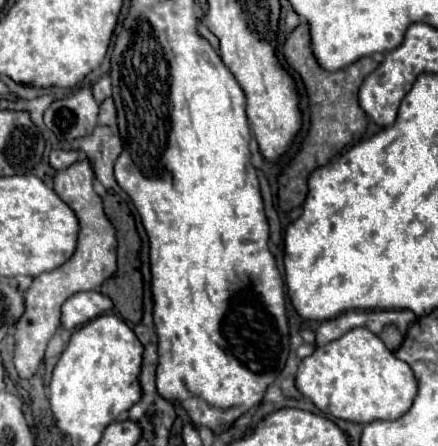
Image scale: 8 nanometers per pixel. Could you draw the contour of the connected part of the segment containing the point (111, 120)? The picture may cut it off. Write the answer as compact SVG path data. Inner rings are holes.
M111 98L103 100L99 106L99 124L101 126L115 126L117 114L115 114L115 104Z

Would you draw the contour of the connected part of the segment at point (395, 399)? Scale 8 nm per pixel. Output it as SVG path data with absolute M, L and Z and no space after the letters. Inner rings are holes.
M353 328L301 360L295 386L323 414L361 426L375 420L397 420L411 408L417 394L413 370L395 358L383 340L367 328Z

